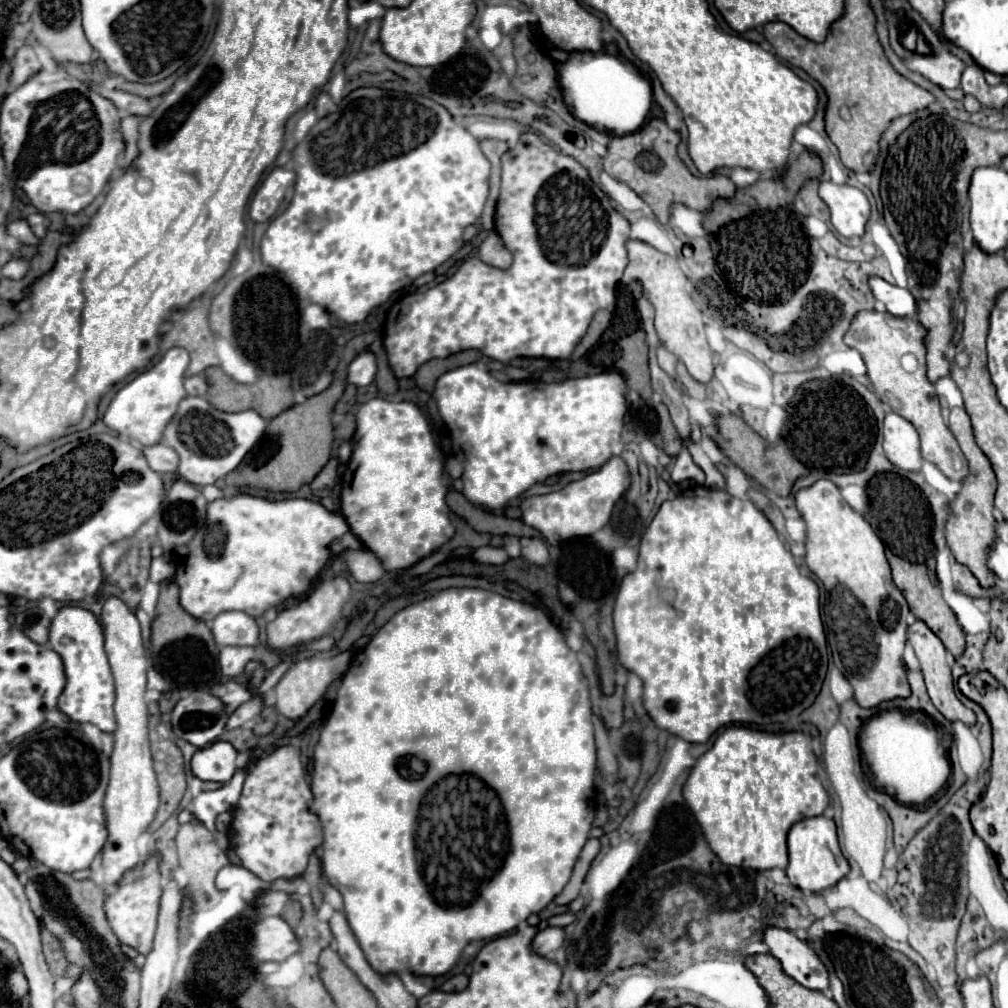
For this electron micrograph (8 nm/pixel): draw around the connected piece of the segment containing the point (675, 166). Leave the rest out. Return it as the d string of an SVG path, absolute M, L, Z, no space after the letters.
M650 120L642 130L626 136L612 136L608 144L608 154L602 158L604 170L628 184L654 212L654 216L666 224L670 218L670 206L680 202L688 208L698 212L706 212L716 198L732 198L734 196L734 182L728 176L712 174L708 178L696 178L684 166L684 162L676 154L676 146L680 142L678 132L670 130L664 120Z

